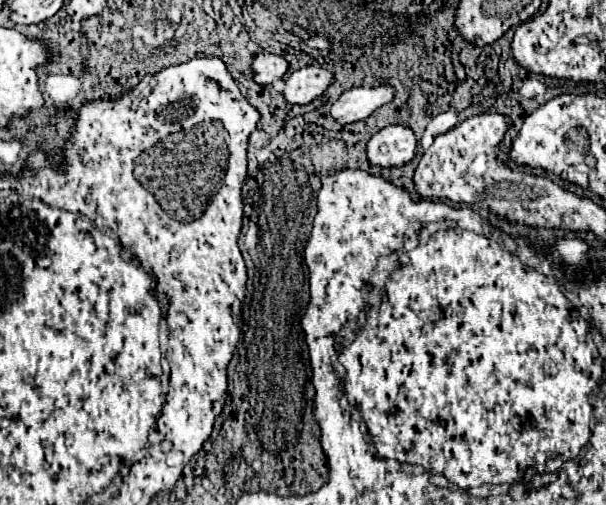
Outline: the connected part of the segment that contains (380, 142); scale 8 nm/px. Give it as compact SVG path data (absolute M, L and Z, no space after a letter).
M389 125L367 143L367 159L377 167L403 167L415 157L417 139L405 125Z

